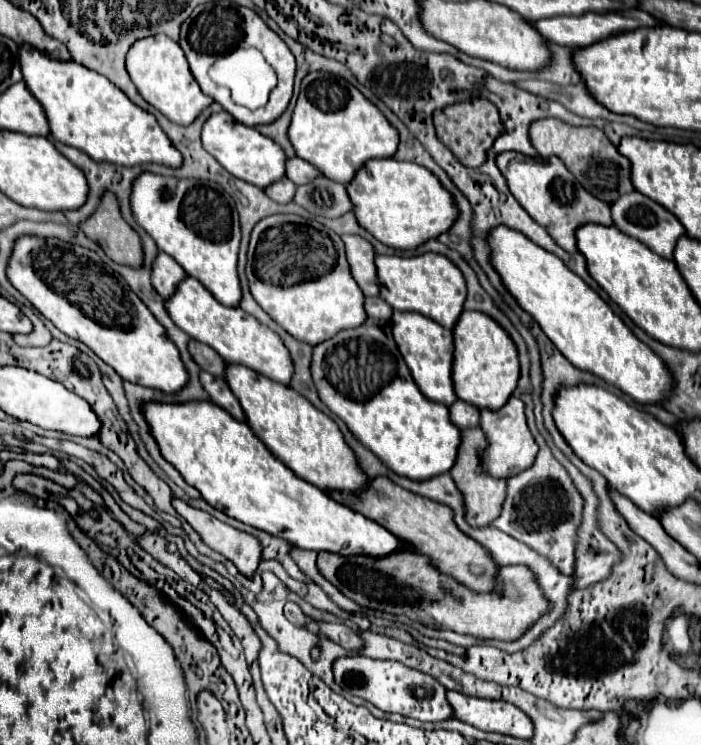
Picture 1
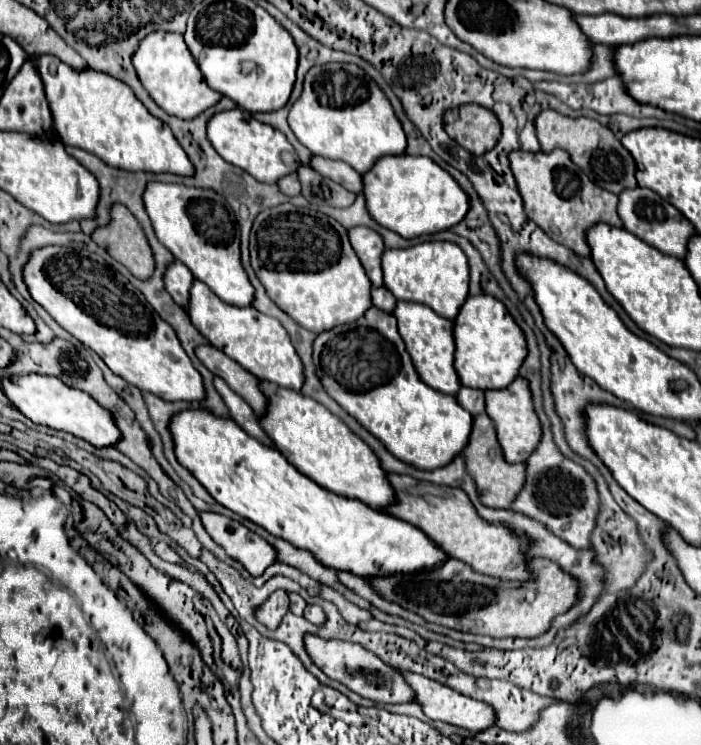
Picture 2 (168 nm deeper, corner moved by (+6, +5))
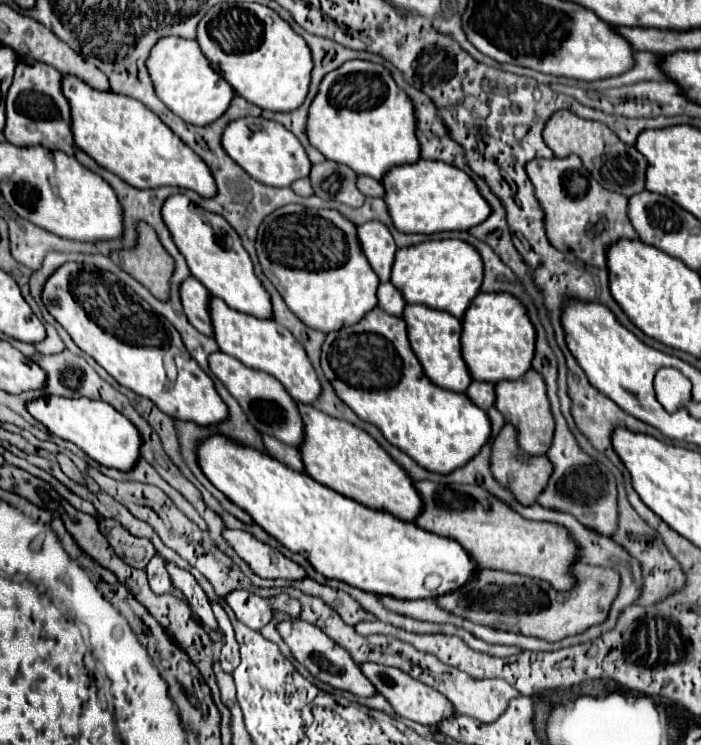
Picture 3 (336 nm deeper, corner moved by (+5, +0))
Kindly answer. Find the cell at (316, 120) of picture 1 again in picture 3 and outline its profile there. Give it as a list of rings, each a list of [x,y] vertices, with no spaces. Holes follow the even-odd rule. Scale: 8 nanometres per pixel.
[[[348,60],[324,76],[310,106],[306,134],[328,160],[342,162],[356,174],[376,180],[382,180],[394,166],[420,160],[414,104],[394,82],[390,70],[370,60]]]

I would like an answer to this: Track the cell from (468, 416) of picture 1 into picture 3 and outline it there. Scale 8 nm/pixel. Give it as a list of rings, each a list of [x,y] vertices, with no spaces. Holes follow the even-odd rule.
[[[472,382],[466,390],[466,394],[474,400],[474,404],[482,406],[482,410],[488,410],[496,402],[496,392],[492,382]]]

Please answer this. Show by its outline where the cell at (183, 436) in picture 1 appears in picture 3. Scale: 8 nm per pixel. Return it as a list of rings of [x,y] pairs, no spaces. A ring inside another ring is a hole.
[[[214,434],[208,440],[200,442],[198,446],[198,462],[204,474],[210,478],[210,482],[222,490],[234,504],[238,504],[242,510],[246,510],[258,526],[262,526],[270,536],[274,536],[280,544],[284,544],[290,552],[302,554],[316,572],[324,574],[326,578],[336,578],[342,580],[354,588],[372,592],[372,594],[382,594],[382,596],[392,596],[398,600],[426,600],[426,598],[438,598],[442,594],[454,592],[468,582],[474,580],[478,574],[478,566],[472,560],[472,556],[454,540],[454,538],[444,538],[436,536],[432,532],[422,530],[414,522],[400,520],[392,516],[390,512],[380,512],[366,508],[358,504],[352,498],[346,498],[308,474],[296,472],[286,468],[286,464],[280,464],[276,458],[262,454],[254,448],[244,448],[226,436]],[[438,574],[440,576],[440,586],[434,590],[428,590],[424,586],[426,576]]]

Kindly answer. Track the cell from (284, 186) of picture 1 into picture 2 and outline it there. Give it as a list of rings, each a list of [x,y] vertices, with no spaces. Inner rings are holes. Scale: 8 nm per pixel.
[[[295,173],[285,175],[283,179],[279,179],[279,181],[277,181],[277,185],[279,185],[281,193],[287,193],[289,197],[293,197],[293,195],[299,195],[299,193],[301,193],[301,185],[299,185],[299,181],[297,181],[297,175],[295,175]]]

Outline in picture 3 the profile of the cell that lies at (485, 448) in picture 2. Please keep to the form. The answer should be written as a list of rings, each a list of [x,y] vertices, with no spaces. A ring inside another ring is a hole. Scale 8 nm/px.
[[[506,424],[502,428],[502,432],[498,434],[496,442],[494,442],[492,470],[494,470],[494,476],[498,478],[498,482],[504,482],[504,486],[508,486],[524,506],[530,506],[530,504],[536,502],[540,492],[546,488],[554,466],[550,464],[546,454],[530,456],[530,458],[526,458],[526,456],[528,454],[522,452],[522,448],[518,446],[518,432],[516,432],[516,428],[512,424]]]

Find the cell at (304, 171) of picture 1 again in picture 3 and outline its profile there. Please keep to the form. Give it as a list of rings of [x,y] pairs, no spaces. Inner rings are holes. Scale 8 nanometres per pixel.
[[[360,176],[358,178],[358,188],[362,188],[364,196],[384,196],[384,186],[382,182],[370,178],[370,176]]]

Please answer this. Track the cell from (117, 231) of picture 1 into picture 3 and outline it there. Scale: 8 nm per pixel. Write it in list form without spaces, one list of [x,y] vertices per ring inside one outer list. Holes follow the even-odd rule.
[[[138,224],[138,246],[134,250],[118,250],[112,252],[110,258],[118,268],[146,286],[154,298],[162,302],[170,298],[174,258],[164,250],[156,232],[148,224]]]

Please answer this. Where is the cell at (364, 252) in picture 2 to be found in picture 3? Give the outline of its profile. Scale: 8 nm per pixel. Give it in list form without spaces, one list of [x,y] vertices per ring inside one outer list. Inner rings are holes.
[[[372,220],[372,222],[364,222],[358,226],[358,238],[380,282],[388,282],[390,268],[392,268],[394,254],[396,254],[396,244],[394,244],[390,230],[382,222]]]

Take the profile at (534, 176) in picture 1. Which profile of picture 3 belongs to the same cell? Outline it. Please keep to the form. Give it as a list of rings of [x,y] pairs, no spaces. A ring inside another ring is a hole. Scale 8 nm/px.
[[[578,156],[552,160],[534,158],[526,164],[526,172],[546,214],[546,234],[552,246],[556,246],[558,250],[572,252],[590,266],[606,268],[606,252],[614,242],[618,242],[620,238],[638,238],[628,220],[628,198],[618,192],[604,190],[582,166],[582,160]]]

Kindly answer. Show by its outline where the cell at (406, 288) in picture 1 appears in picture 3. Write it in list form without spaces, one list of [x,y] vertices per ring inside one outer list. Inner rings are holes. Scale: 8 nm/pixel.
[[[428,240],[396,252],[392,266],[392,282],[398,286],[408,304],[426,304],[430,308],[446,310],[462,318],[470,302],[480,292],[484,266],[478,250],[464,240]]]

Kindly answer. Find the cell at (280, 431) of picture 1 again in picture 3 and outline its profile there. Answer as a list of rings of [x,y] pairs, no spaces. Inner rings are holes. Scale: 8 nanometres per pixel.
[[[298,404],[300,416],[304,420],[304,444],[300,448],[302,462],[306,466],[306,472],[316,478],[320,484],[354,498],[356,502],[374,508],[374,510],[386,510],[402,520],[416,520],[422,512],[422,498],[416,494],[412,478],[408,472],[396,464],[390,454],[362,428],[332,418],[314,406]]]

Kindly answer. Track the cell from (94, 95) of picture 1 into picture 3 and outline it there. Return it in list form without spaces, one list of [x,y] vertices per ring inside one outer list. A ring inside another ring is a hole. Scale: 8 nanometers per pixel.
[[[64,76],[62,92],[66,92],[72,106],[72,132],[78,148],[130,186],[178,186],[194,190],[202,198],[216,194],[216,182],[206,162],[142,102],[122,94],[94,90],[74,76]]]

